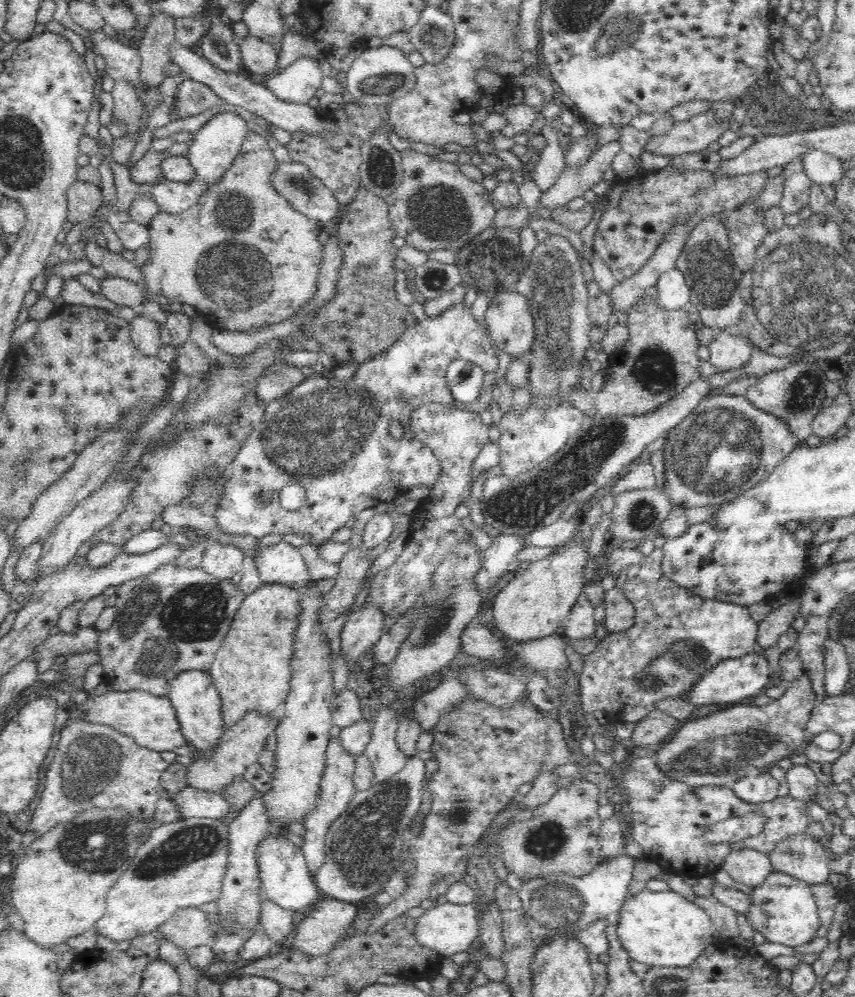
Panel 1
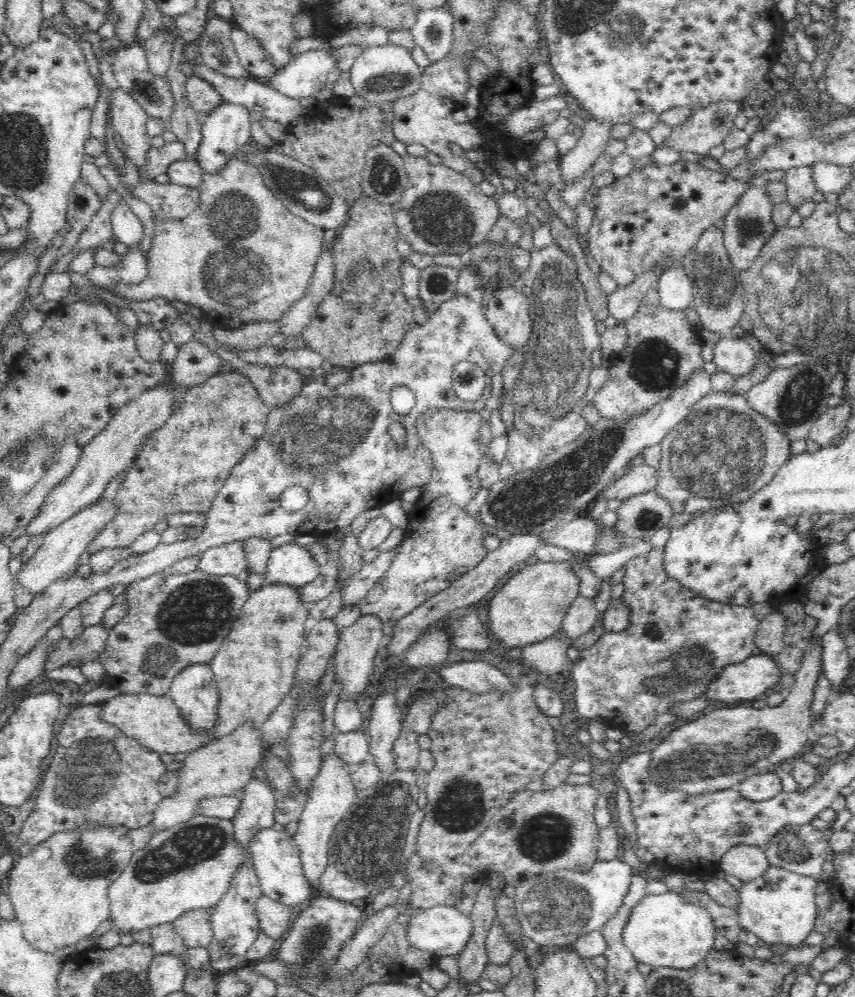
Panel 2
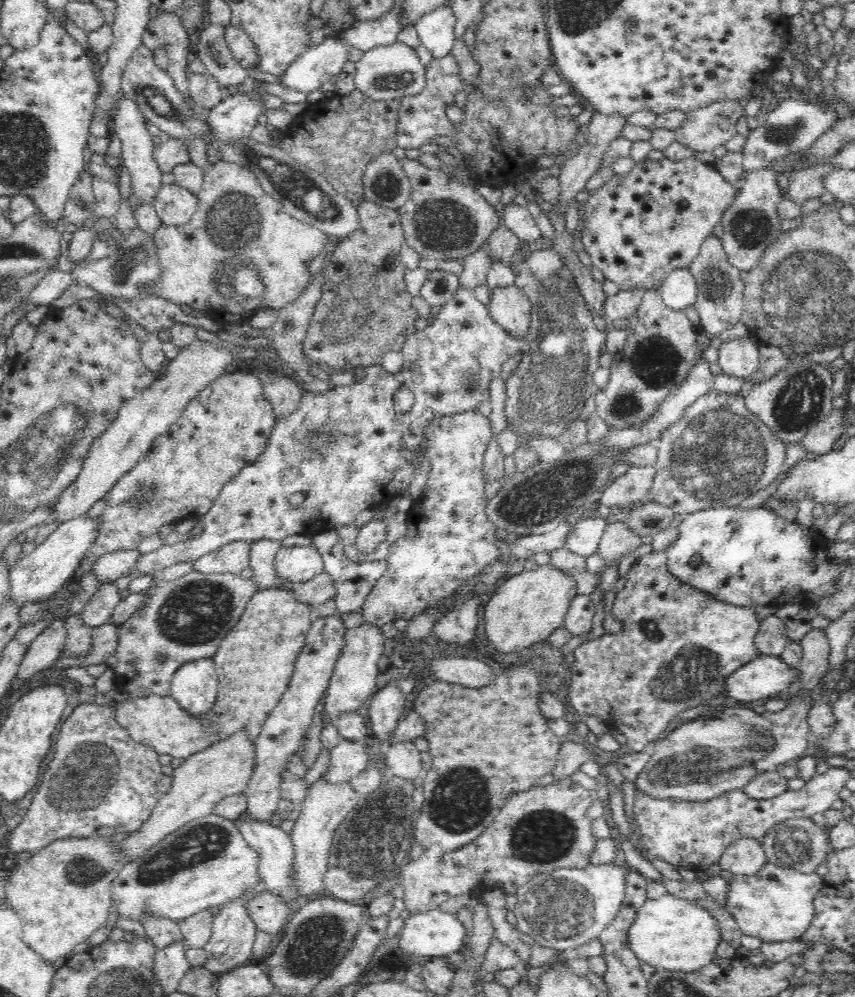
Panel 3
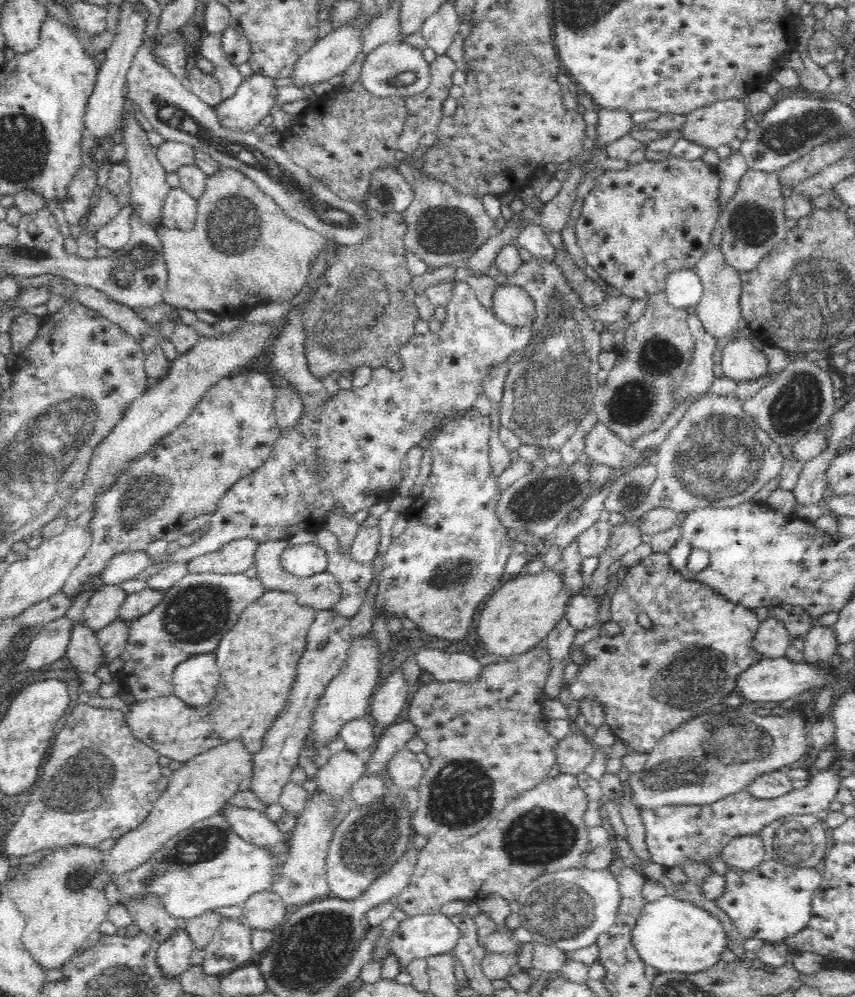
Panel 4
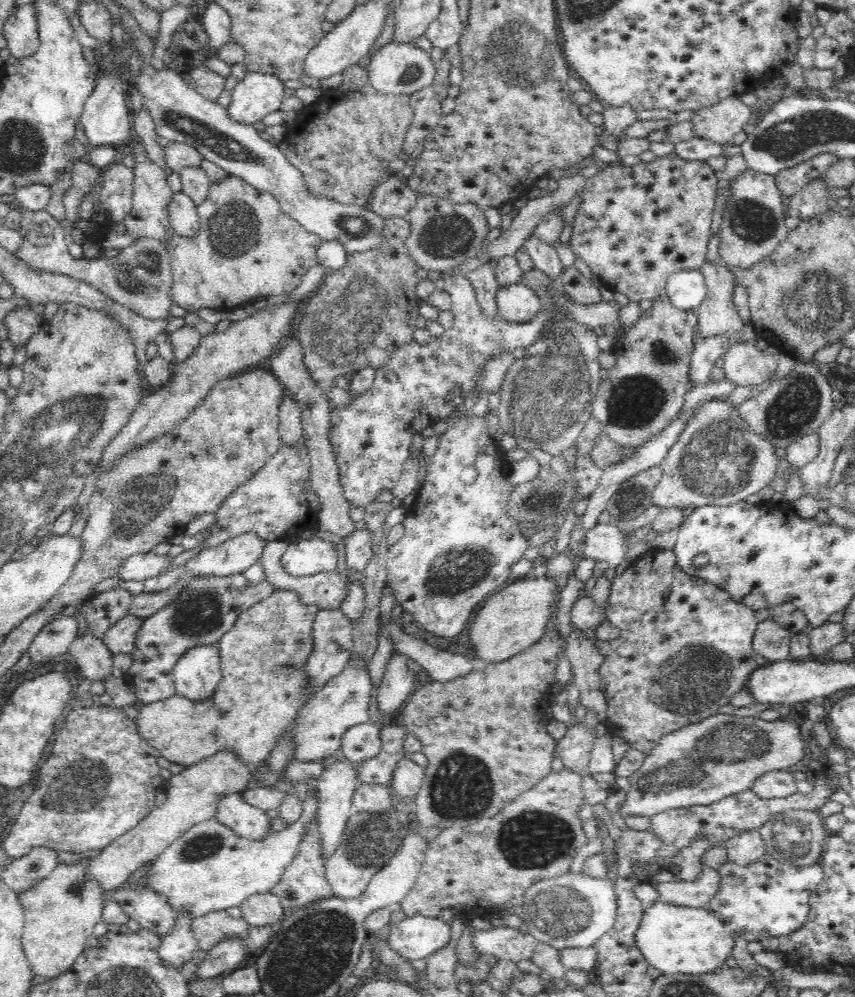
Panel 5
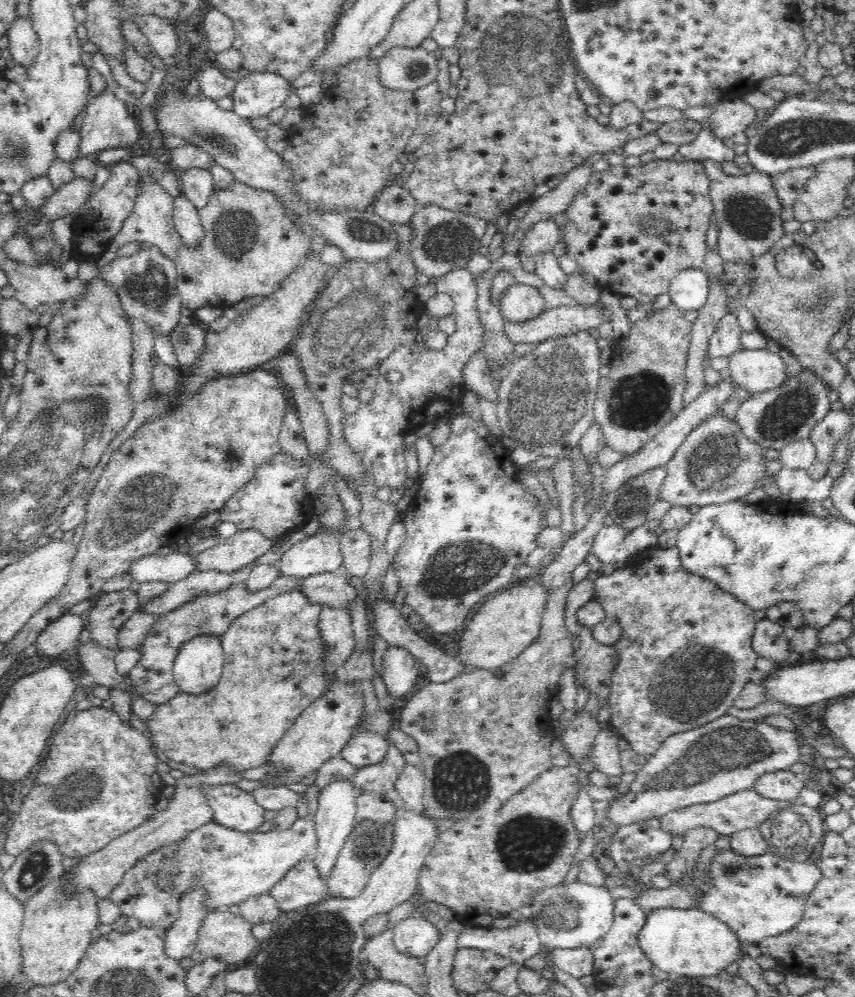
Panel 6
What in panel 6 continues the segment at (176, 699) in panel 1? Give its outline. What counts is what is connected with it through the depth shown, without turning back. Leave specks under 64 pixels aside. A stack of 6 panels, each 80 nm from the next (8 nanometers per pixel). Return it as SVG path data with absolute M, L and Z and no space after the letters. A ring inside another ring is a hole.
M194 636L188 640L173 664L173 678L180 692L200 696L214 688L224 666L222 637Z

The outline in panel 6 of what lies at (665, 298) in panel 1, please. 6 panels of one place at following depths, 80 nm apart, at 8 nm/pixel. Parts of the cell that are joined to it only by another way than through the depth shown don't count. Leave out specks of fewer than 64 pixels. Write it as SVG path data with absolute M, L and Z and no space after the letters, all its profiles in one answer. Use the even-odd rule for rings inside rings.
M688 269L672 277L669 286L671 302L681 311L697 312L706 304L710 278L704 269Z

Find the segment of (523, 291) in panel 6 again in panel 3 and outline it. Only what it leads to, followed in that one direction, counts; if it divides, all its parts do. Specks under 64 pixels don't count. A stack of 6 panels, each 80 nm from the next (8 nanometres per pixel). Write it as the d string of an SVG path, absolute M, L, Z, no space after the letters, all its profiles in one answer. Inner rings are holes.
M515 284L491 291L488 310L492 319L510 335L525 338L531 325L530 299Z

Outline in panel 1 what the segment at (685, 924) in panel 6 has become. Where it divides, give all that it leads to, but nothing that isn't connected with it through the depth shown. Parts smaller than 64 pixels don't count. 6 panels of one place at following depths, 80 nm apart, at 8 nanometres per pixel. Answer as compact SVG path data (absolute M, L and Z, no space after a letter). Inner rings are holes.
M646 888L624 900L616 935L632 960L652 967L686 967L714 942L710 915L671 889L653 892Z

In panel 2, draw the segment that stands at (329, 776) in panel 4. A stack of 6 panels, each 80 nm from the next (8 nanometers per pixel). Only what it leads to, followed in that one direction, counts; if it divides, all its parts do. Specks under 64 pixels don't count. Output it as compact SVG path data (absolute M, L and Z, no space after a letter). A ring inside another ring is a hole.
M365 726L356 732L338 732L335 735L334 752L345 764L356 768L370 757L369 735Z

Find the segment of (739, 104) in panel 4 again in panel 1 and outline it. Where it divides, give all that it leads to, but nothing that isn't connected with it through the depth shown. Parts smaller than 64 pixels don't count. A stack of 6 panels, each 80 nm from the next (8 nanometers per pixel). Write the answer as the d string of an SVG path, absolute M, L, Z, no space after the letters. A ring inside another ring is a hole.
M716 101L708 112L675 123L668 134L651 136L651 140L646 141L645 152L674 158L707 150L710 144L717 142L730 129L736 104L732 101Z

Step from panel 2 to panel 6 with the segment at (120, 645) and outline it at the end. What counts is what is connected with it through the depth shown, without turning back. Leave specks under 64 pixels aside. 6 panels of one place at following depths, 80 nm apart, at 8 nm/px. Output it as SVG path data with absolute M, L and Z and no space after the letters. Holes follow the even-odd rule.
M282 574L269 588L252 592L246 589L246 582L237 583L231 588L214 595L203 595L189 604L174 610L164 616L151 628L144 645L139 648L142 652L136 666L128 673L127 677L132 679L135 688L140 695L152 704L167 704L175 698L180 689L173 678L173 664L180 652L180 648L192 640L194 636L218 636L223 637L230 629L232 621L238 619L244 612L264 604L284 592L296 591L299 588L301 579L294 576Z

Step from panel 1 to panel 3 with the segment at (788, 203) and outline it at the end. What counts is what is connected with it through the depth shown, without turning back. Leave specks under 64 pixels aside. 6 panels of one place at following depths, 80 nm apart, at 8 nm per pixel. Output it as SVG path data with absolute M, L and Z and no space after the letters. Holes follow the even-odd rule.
M823 164L793 173L789 176L788 196L799 205L808 198L819 198L826 192L824 181L834 170L836 170L834 166Z

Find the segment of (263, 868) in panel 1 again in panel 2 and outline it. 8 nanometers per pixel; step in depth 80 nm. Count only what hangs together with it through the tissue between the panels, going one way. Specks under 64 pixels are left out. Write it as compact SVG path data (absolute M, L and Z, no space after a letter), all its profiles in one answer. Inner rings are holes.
M263 828L250 839L250 854L253 867L260 881L263 894L276 902L282 903L294 911L306 906L318 894L310 886L301 867L300 850L290 833Z

